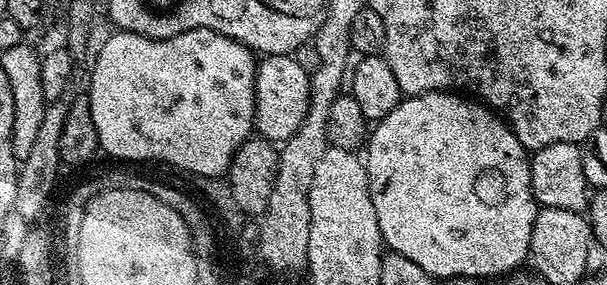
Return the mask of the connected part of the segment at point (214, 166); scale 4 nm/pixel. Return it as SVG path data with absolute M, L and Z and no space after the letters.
M119 29L111 32L113 35L105 41L97 53L96 59L90 63L90 82L87 84L86 98L90 105L90 117L94 117L94 129L99 150L118 160L122 155L129 157L156 157L162 160L173 159L182 161L182 171L196 171L203 173L224 173L231 165L232 158L239 147L246 142L254 131L256 110L254 109L254 81L256 80L257 60L253 52L237 39L226 37L214 29L190 29L186 33L178 33L169 39L151 39L138 33L130 33Z

